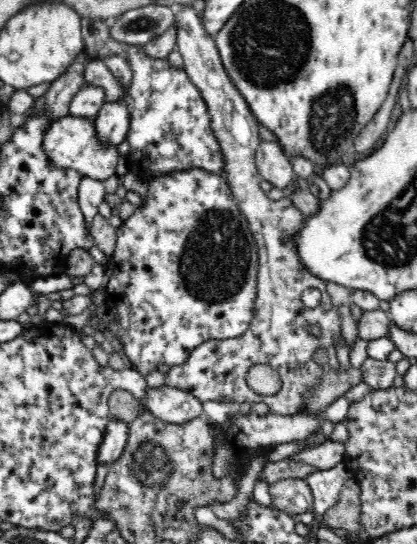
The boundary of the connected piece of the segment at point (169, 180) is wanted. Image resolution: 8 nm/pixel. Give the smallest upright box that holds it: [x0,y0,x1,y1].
[106,167,258,375]

